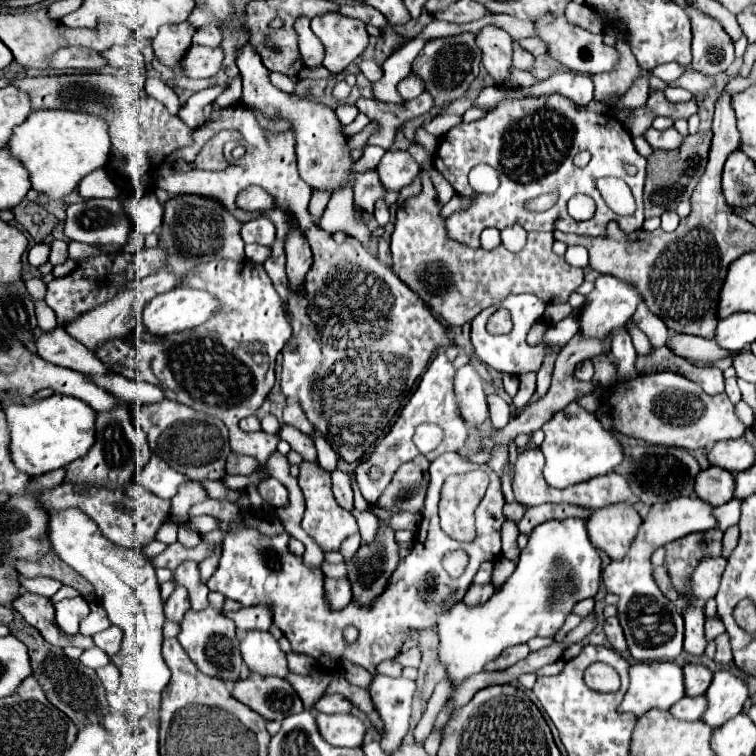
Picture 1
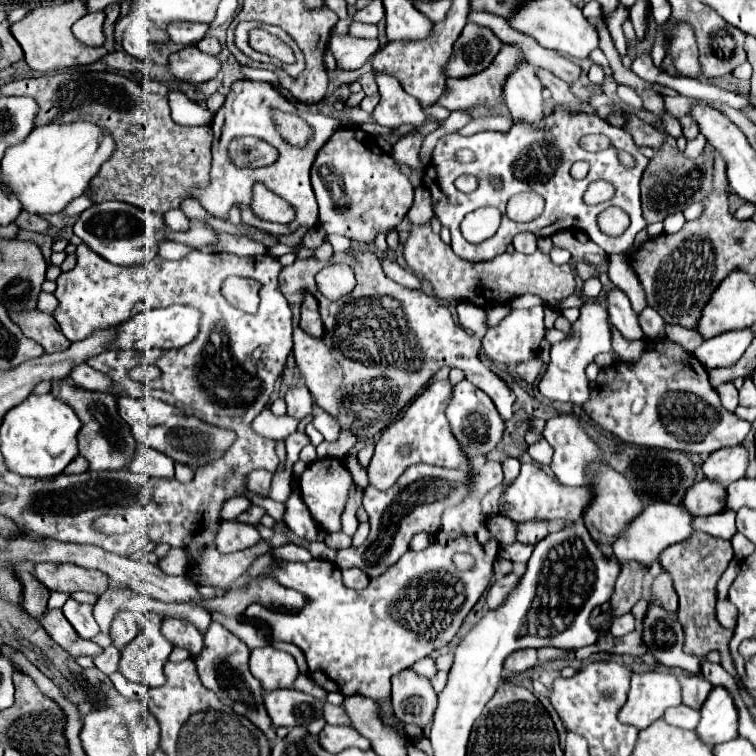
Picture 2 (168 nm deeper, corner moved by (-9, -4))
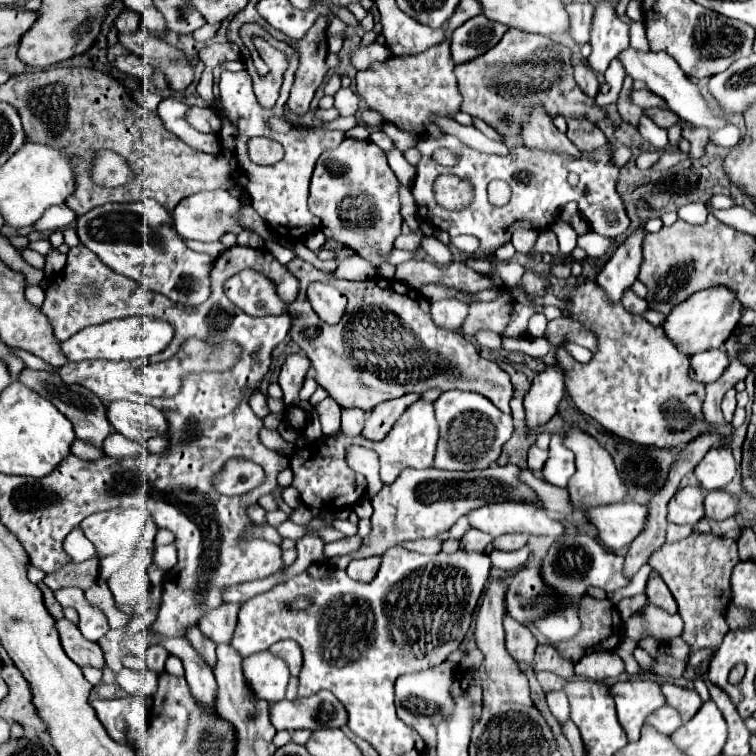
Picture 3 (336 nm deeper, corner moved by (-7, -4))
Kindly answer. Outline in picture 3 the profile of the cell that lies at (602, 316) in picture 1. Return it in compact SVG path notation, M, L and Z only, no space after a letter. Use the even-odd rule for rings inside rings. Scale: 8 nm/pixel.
M551 364L545 370L541 370L531 390L525 396L525 412L527 412L527 426L537 428L553 418L557 412L557 404L567 394L567 374L559 364Z

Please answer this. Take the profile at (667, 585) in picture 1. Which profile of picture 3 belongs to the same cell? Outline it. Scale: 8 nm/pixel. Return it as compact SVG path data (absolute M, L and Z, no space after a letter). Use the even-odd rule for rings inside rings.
M651 572L645 594L647 594L649 604L655 604L655 606L663 608L663 610L665 610L665 612L669 612L669 614L675 614L675 612L677 612L675 598L671 596L669 588L663 584L663 578L661 578L657 572Z

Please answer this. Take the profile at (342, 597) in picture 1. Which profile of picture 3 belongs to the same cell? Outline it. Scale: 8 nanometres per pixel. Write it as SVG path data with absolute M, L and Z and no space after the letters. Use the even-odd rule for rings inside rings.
M363 558L363 560L351 560L347 566L347 576L357 582L371 582L375 578L375 572L379 568L379 558Z

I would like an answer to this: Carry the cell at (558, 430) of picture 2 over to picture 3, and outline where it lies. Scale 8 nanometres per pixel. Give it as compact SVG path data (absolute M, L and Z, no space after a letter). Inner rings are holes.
M565 428L551 430L551 444L549 444L549 460L543 466L543 478L549 484L565 488L571 476L575 474L573 452L563 444L567 438Z

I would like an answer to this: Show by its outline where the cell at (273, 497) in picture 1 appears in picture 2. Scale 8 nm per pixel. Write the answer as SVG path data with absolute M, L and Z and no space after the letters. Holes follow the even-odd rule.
M297 488L291 492L291 498L285 502L285 506L287 506L287 512L283 522L293 530L295 536L311 540L311 542L325 540L325 532L321 532L317 524L313 524L313 518L309 516L309 510L305 508L305 502L301 500Z

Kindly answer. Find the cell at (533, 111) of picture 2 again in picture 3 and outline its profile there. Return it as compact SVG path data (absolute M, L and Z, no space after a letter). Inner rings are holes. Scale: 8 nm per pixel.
M535 104L535 108L529 110L527 120L521 124L521 138L523 144L529 148L555 150L569 156L575 156L575 152L579 152L571 144L571 140L555 128L551 116L539 104Z

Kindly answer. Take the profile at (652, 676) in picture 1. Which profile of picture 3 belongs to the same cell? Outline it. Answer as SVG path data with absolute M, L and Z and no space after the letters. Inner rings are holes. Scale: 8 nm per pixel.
M631 678L625 682L615 682L613 698L619 724L627 732L629 742L639 740L639 730L645 724L647 716L667 704L661 692L661 684L651 678Z

